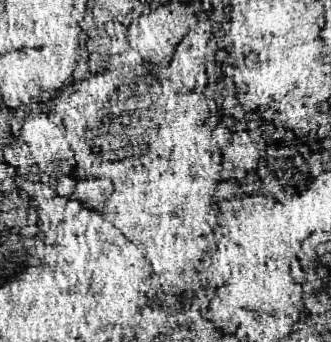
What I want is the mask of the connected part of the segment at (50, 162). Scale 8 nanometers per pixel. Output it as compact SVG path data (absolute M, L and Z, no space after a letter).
M36 116L20 128L20 138L28 146L34 164L44 174L54 174L58 196L68 196L74 186L74 154L64 138L64 130L48 116Z

